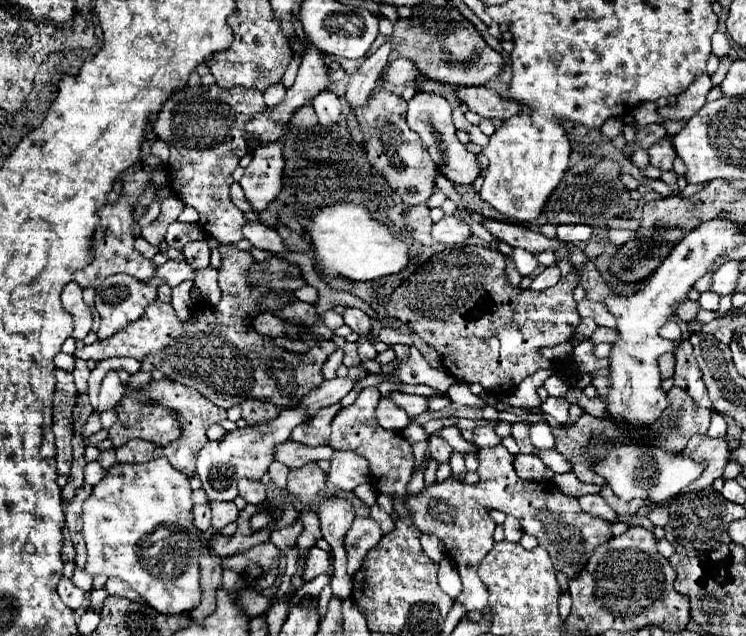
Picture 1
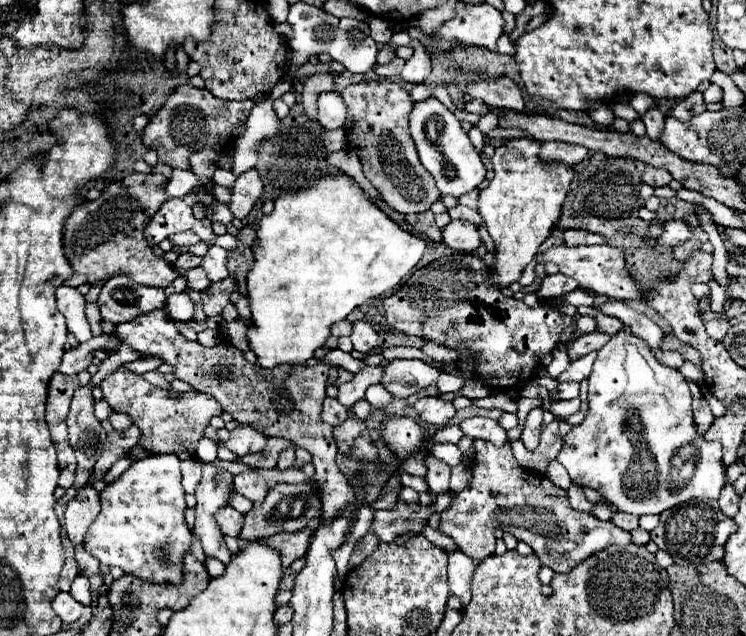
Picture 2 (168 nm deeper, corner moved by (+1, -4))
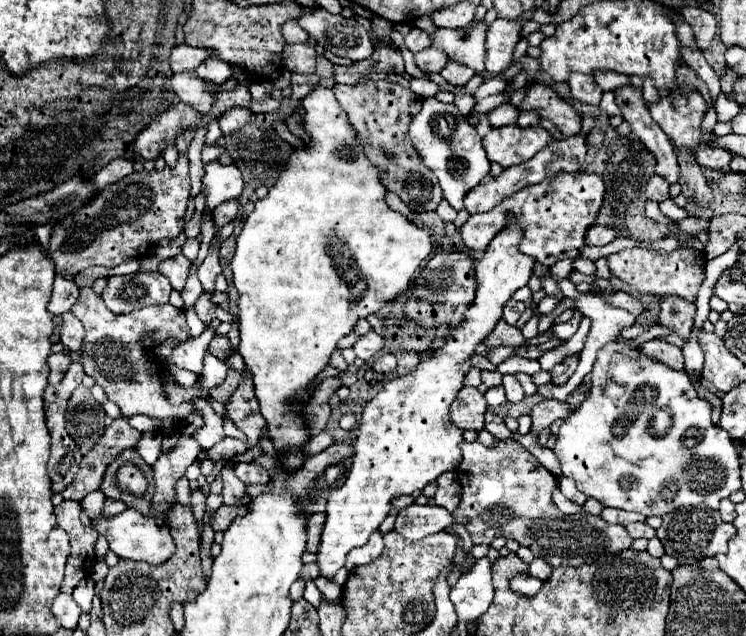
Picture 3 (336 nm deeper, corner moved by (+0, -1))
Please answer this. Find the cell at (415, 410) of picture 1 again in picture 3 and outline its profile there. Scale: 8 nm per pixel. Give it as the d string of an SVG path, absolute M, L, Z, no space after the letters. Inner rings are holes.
M463 388L455 400L455 410L451 410L451 416L459 428L479 432L485 428L485 412L485 396L477 388Z

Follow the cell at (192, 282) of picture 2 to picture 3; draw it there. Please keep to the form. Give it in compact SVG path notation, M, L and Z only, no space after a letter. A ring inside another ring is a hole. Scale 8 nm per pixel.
M214 238L211 242L211 250L207 254L207 258L203 260L203 264L199 266L199 280L203 284L205 292L213 292L213 284L215 284L217 276L221 274L220 248L219 242Z

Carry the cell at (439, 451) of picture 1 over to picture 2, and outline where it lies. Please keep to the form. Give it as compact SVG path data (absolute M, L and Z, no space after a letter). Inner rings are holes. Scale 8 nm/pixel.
M426 457L426 483L434 493L442 493L442 491L450 491L448 481L450 481L450 465L446 465L444 461L436 459L436 457Z

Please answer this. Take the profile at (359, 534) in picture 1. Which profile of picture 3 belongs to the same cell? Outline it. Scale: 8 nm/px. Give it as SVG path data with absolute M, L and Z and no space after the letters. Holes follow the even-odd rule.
M413 504L399 512L395 520L395 530L409 540L419 540L429 534L437 534L451 524L455 524L455 520L447 510L439 506Z

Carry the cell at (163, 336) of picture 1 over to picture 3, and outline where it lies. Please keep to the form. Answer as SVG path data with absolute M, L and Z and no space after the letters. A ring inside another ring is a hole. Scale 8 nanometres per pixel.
M65 352L51 354L47 358L47 364L49 364L49 384L57 384L57 382L63 380L63 374L67 372L67 362L71 362L71 358Z

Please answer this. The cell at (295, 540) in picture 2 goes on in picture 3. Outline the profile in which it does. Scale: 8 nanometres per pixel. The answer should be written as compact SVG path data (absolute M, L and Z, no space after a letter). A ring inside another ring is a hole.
M313 514L307 524L307 550L317 552L321 542L321 532L325 526L325 514Z

